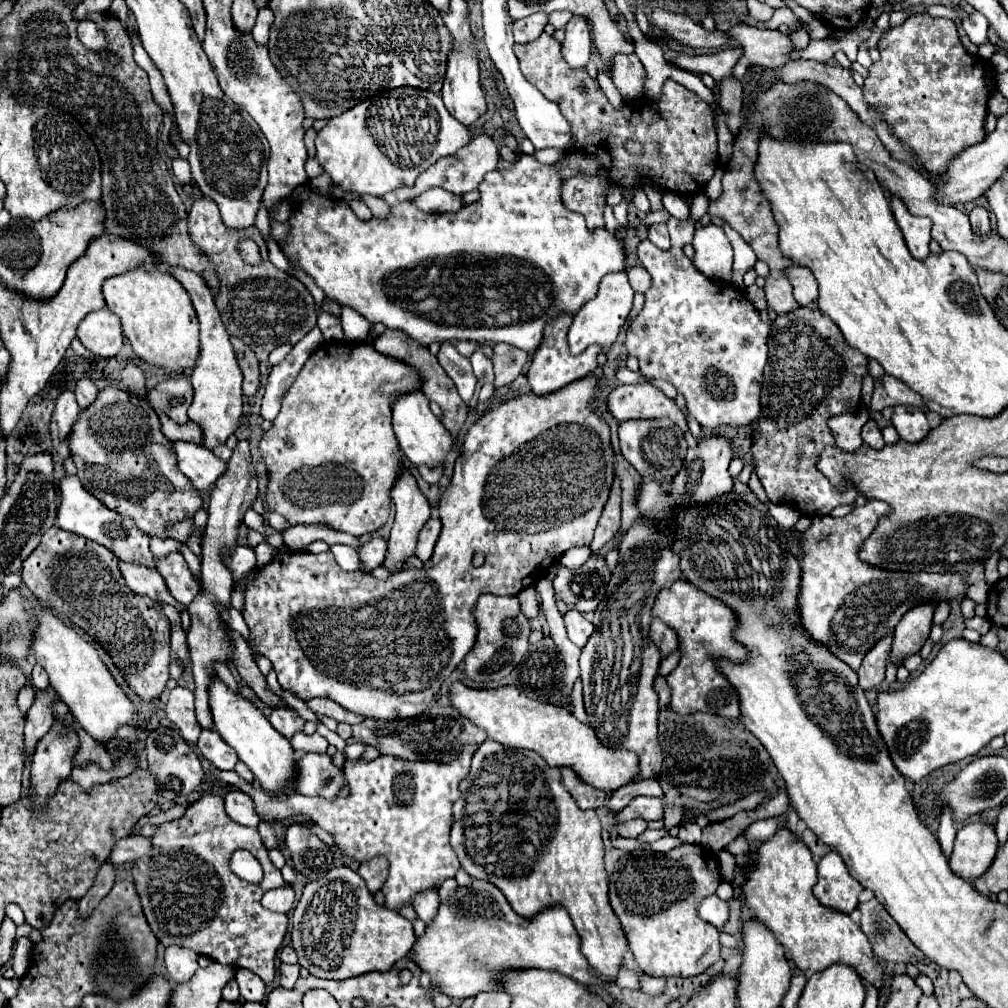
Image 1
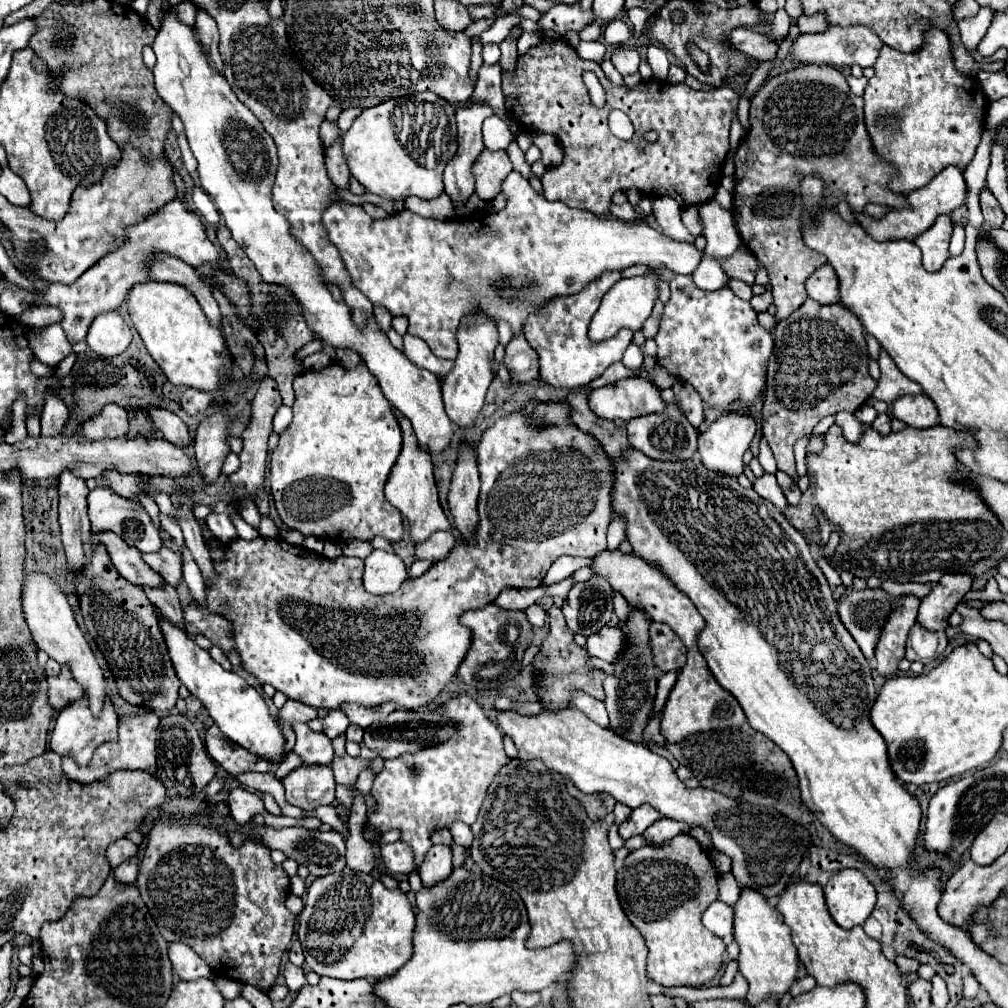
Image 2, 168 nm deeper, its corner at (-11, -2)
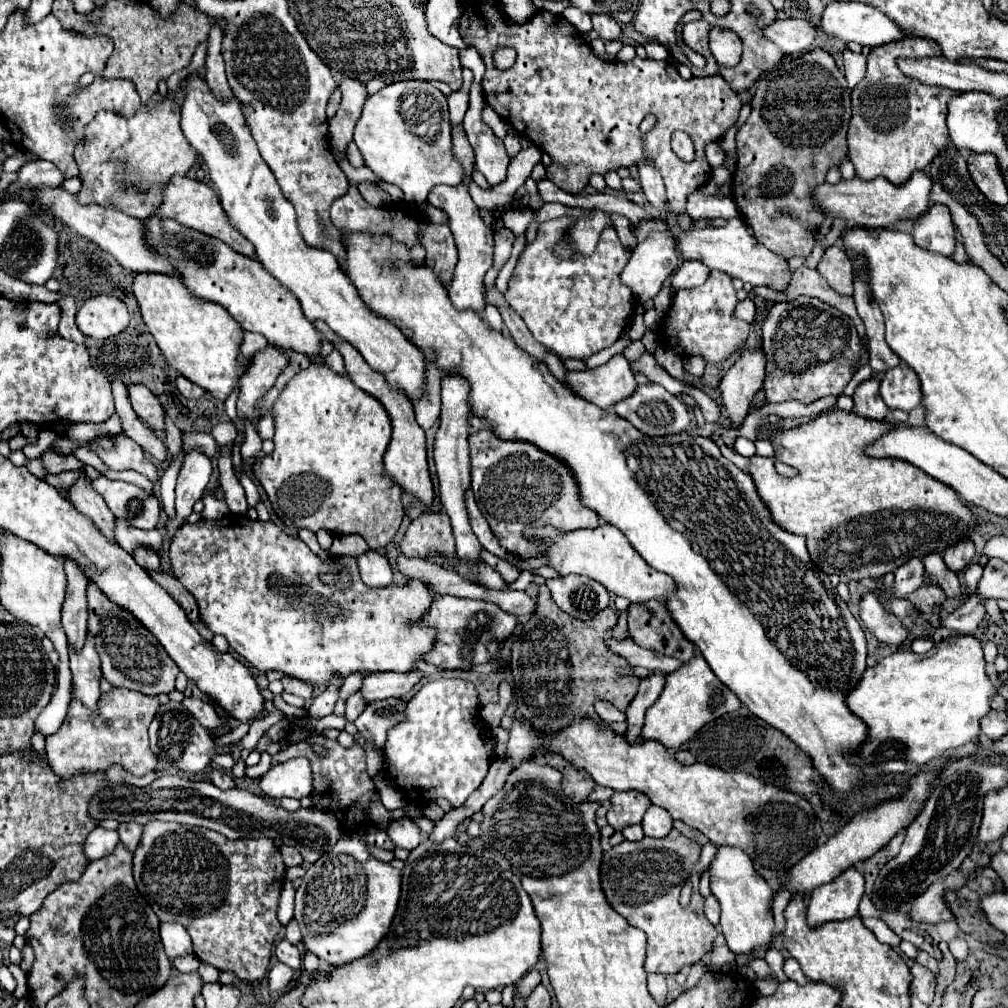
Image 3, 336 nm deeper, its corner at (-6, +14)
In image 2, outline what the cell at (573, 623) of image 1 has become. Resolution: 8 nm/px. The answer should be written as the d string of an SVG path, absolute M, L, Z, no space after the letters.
M603 626L599 632L587 636L587 652L605 662L615 662L623 648L623 632L619 628Z

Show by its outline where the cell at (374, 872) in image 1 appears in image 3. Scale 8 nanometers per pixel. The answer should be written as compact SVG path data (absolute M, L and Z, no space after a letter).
M398 818L398 820L392 820L386 834L390 836L390 840L400 846L400 848L406 848L406 850L412 850L416 848L420 842L422 842L422 832L420 828L414 824L412 818Z

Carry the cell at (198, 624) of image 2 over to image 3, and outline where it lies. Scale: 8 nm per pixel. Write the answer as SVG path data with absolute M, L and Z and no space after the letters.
M150 572L150 578L152 578L156 584L160 584L160 586L184 608L184 612L186 612L186 616L188 616L188 620L190 620L192 624L200 624L198 606L196 606L194 596L192 596L174 576L170 576L170 574L166 574L166 572Z

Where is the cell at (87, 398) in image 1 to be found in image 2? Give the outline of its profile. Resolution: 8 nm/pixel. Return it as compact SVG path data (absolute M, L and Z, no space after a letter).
M105 404L95 416L83 422L83 432L89 438L119 438L127 434L125 408L117 404Z

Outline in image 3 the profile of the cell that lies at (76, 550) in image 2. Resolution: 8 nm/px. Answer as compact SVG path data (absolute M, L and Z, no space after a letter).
M66 560L64 570L66 570L68 586L66 586L66 600L62 610L62 626L66 630L68 642L74 644L76 648L82 648L86 640L86 620L88 620L88 608L86 608L88 580L72 560Z

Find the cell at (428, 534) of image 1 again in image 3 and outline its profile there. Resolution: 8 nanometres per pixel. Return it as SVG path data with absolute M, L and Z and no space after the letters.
M424 512L412 520L400 542L400 550L406 558L426 558L430 552L438 552L452 564L456 556L454 536L446 512Z

